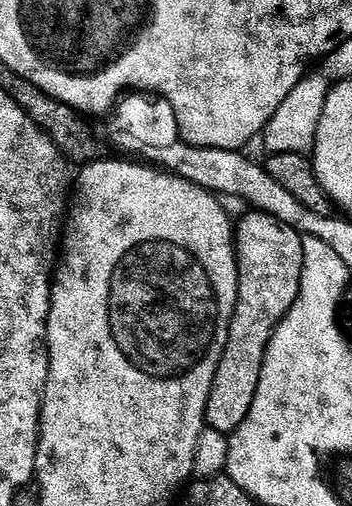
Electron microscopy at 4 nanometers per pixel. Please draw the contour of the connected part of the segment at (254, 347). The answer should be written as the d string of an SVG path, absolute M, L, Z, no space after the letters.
M249 212L234 226L235 251L239 258L239 302L207 404L207 425L228 435L241 427L253 403L271 336L297 299L303 270L301 234L269 213Z

